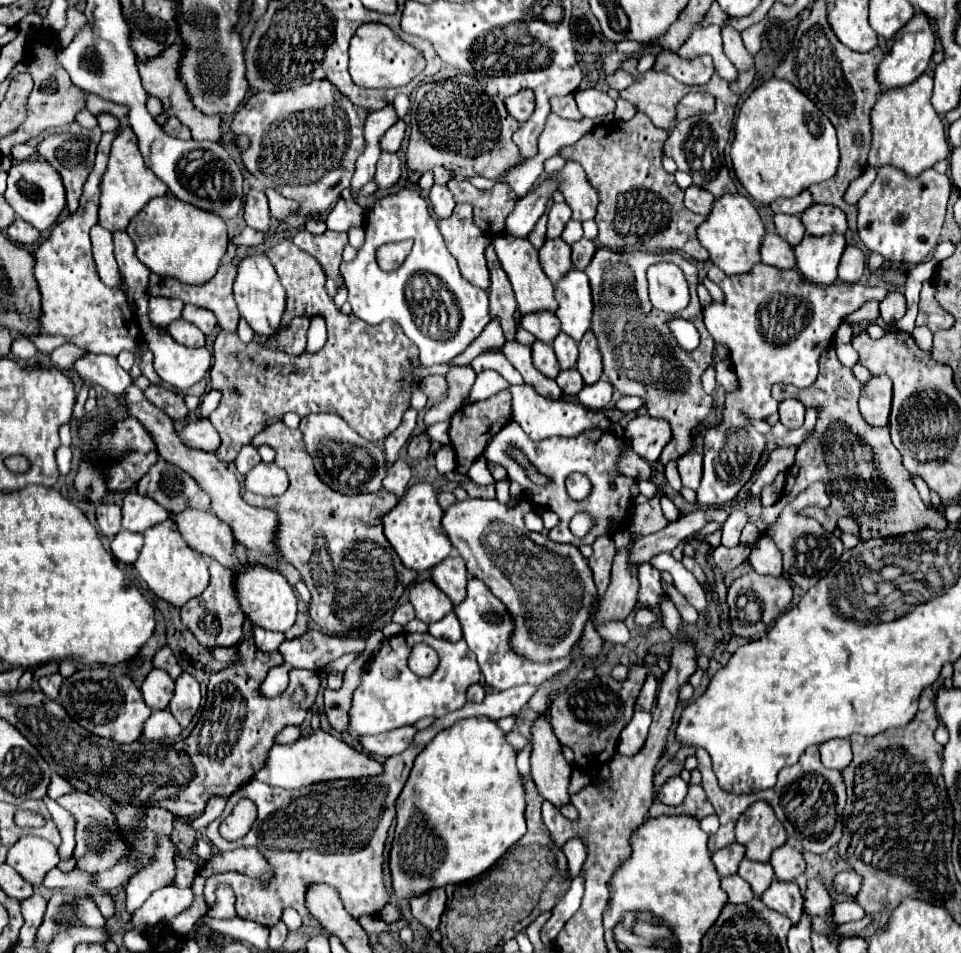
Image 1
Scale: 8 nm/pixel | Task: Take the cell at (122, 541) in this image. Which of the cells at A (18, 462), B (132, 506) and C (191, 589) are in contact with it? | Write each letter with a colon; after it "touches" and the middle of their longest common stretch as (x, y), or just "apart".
A: apart
B: touches (131, 531)
C: touches (140, 550)

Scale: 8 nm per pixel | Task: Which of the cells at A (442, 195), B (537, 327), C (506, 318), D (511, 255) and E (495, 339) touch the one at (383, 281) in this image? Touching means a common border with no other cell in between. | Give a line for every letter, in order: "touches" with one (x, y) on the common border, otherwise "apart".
A: touches (432, 210)
B: apart
C: touches (488, 304)
D: apart
E: touches (472, 342)

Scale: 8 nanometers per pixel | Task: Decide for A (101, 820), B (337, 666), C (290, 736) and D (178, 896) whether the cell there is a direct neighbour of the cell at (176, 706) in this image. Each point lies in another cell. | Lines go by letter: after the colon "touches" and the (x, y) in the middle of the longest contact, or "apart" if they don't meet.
A: apart
B: apart
C: apart
D: apart

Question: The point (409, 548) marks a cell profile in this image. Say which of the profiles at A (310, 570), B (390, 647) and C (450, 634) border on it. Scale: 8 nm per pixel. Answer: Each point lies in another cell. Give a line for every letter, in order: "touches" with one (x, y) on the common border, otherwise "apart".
A: touches (391, 544)
B: apart
C: apart

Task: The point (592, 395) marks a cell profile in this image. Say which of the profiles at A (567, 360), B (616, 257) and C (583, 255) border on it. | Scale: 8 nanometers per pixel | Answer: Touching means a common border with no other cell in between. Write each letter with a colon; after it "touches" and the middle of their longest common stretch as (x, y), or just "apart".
A: apart
B: touches (609, 382)
C: apart

